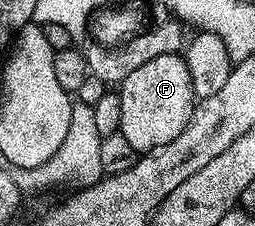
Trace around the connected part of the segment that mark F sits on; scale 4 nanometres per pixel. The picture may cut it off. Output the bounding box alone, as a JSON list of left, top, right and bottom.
[119,54,195,154]

